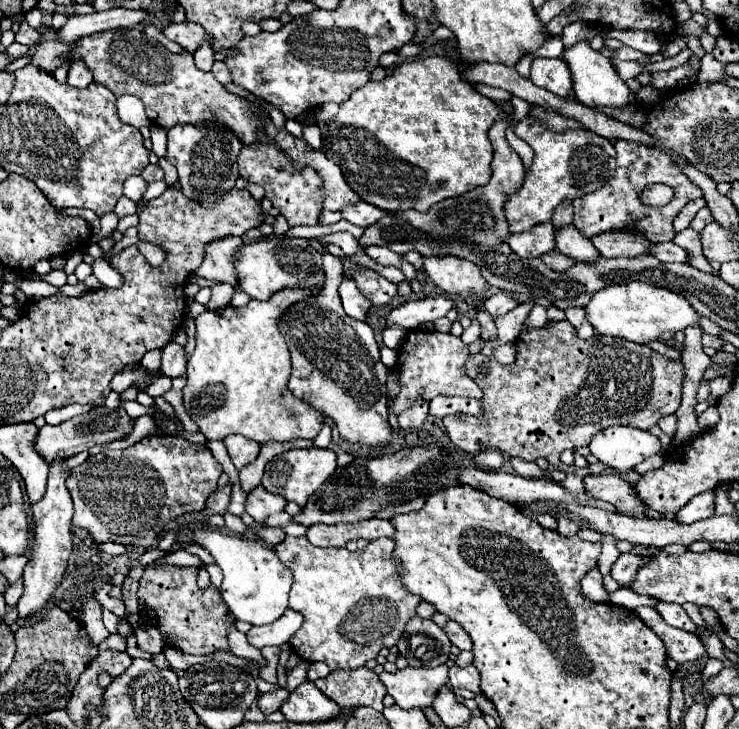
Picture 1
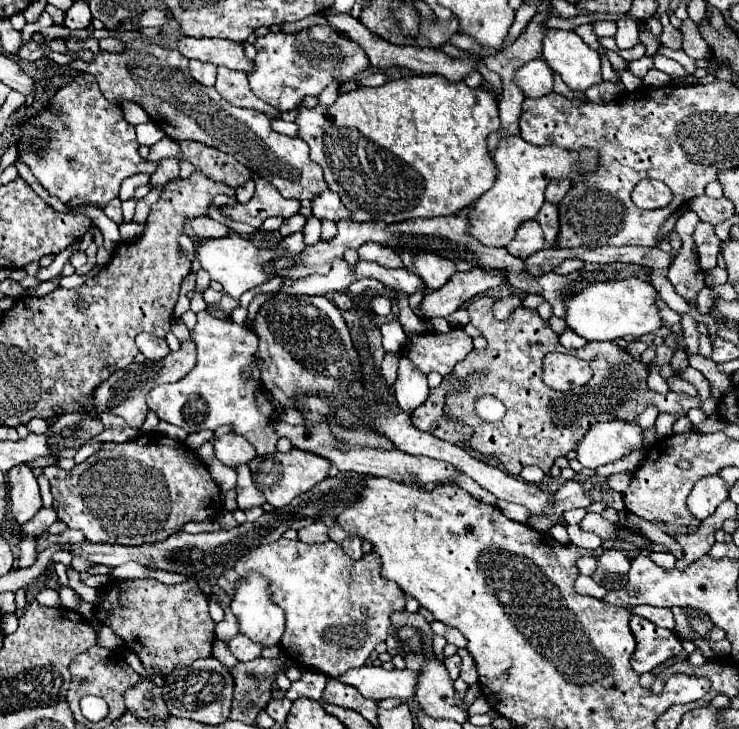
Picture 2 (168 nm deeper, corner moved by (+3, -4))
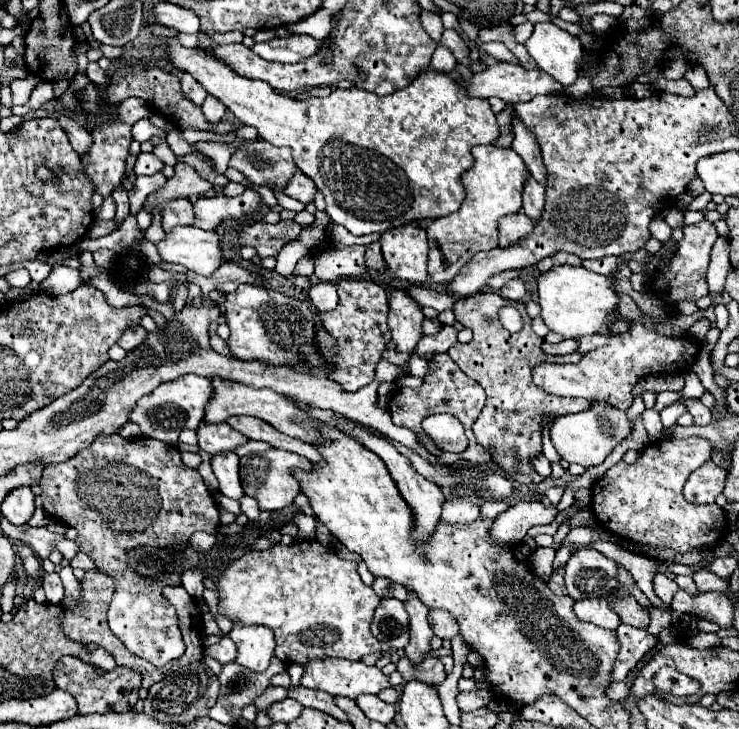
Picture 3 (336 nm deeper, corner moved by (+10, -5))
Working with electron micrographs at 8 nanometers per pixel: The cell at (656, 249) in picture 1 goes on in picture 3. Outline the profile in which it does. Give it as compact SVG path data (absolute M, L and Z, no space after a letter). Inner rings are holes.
M506 270L506 272L496 274L494 278L490 278L490 282L486 284L486 288L498 292L498 290L508 282L508 280L512 280L512 278L516 278L516 276L522 276L522 270Z

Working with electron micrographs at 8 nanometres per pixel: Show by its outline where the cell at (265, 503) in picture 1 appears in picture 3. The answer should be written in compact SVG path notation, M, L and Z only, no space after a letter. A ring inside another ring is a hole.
M222 452L212 456L212 472L220 484L220 492L228 498L240 500L244 496L238 478L238 456L234 452Z

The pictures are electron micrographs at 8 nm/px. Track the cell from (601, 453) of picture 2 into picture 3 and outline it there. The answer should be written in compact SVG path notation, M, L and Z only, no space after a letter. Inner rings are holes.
M598 402L588 410L582 410L576 414L552 418L550 422L550 438L560 458L570 464L582 464L586 468L602 464L606 456L628 436L628 432L630 432L630 422L626 418L626 412L606 402Z

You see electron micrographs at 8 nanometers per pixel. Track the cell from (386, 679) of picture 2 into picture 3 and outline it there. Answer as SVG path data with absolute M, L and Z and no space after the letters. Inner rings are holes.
M318 658L302 664L304 674L300 684L314 690L324 690L332 696L356 698L360 694L378 694L388 688L388 678L376 668L362 662L340 658Z

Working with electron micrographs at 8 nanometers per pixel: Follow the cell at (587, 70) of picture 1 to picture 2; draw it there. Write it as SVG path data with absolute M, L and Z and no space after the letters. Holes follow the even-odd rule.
M549 29L545 39L543 39L543 59L547 65L561 75L561 79L569 85L573 91L585 93L589 87L603 83L601 77L601 59L599 53L593 51L583 43L583 39L575 31L563 31L563 29Z

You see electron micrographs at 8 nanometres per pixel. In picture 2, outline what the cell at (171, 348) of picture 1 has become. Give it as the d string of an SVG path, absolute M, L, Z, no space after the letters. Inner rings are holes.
M141 333L141 335L137 335L135 343L137 343L139 351L141 351L147 359L151 359L151 361L159 361L161 357L167 357L169 351L171 351L171 349L167 347L165 339L153 337L153 335L149 335L149 333Z

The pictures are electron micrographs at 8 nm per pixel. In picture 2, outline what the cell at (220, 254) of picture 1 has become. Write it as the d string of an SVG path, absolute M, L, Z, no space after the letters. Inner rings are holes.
M197 217L185 223L185 235L193 241L209 241L209 237L227 237L229 229L209 217Z

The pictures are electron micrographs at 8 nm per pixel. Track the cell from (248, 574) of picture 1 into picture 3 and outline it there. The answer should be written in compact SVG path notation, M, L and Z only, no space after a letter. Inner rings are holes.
M234 626L230 632L238 654L234 662L246 666L252 672L262 672L268 668L274 656L274 632L266 626Z

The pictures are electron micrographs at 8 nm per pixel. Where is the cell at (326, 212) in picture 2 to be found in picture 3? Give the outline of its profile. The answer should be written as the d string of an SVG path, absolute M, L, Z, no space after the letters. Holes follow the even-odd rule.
M294 174L294 178L290 178L290 182L286 184L286 190L284 190L286 196L294 198L294 200L300 200L302 204L314 200L314 194L316 194L316 186L310 178L306 178L304 174Z

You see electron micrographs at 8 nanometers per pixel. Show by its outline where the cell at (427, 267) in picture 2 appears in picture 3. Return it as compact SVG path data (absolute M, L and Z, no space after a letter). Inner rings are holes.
M406 224L386 230L380 238L380 244L388 270L394 278L410 284L428 282L428 240L424 228L418 224Z

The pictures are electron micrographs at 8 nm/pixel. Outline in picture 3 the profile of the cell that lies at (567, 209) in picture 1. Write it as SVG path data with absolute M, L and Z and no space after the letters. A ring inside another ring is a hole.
M518 116L512 118L512 130L514 130L514 142L512 142L512 150L526 162L530 174L540 182L546 184L546 168L538 150L538 142L534 138L534 134L522 126L522 122L518 122Z

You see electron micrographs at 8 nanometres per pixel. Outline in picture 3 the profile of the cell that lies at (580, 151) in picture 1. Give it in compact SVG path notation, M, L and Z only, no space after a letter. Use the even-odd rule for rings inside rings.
M474 146L472 150L474 166L462 174L462 186L466 198L460 210L432 220L426 228L428 234L428 274L430 282L446 286L460 268L474 258L480 250L492 250L498 246L498 220L506 214L518 212L522 208L522 188L526 182L526 164L512 148L496 146Z

